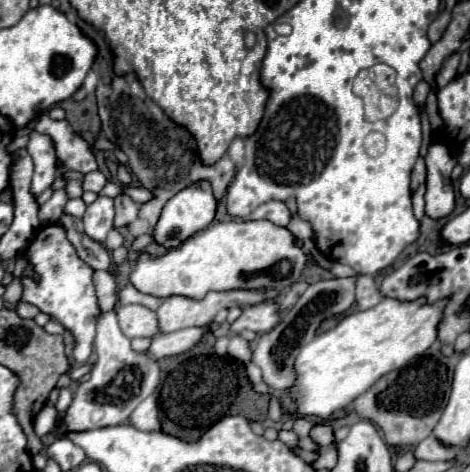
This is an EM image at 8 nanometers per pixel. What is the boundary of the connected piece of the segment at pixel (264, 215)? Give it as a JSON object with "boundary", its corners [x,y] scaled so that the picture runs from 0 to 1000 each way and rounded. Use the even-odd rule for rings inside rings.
{"boundary":[[[570,426],[562,434],[553,434],[549,443],[540,443],[540,451],[528,460],[532,468],[545,464],[566,464],[591,481],[609,481],[617,468],[617,447],[600,426]]]}

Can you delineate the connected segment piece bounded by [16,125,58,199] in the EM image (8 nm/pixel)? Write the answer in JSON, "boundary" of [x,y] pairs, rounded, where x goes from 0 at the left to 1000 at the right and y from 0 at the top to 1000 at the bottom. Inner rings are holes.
{"boundary":[[[60,265],[43,269],[34,278],[34,286],[55,286],[60,290],[60,307],[55,320],[72,341],[72,375],[68,375],[68,417],[77,422],[94,400],[102,400],[119,371],[119,316],[111,307],[111,294],[102,286],[85,286],[77,278],[68,278]]]}

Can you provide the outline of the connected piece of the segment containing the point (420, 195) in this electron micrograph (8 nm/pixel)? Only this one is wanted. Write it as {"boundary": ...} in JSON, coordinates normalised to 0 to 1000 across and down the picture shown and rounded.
{"boundary":[[[894,392],[881,405],[881,456],[885,456],[885,464],[902,460],[902,405],[906,405],[906,392]]]}

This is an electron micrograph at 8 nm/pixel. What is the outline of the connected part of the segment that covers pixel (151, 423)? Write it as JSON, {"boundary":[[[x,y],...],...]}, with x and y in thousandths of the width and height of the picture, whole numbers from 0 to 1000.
{"boundary":[[[315,841],[306,845],[285,875],[272,883],[272,896],[281,905],[289,905],[294,913],[345,913],[345,896],[336,883],[336,858],[332,858],[332,841]]]}

